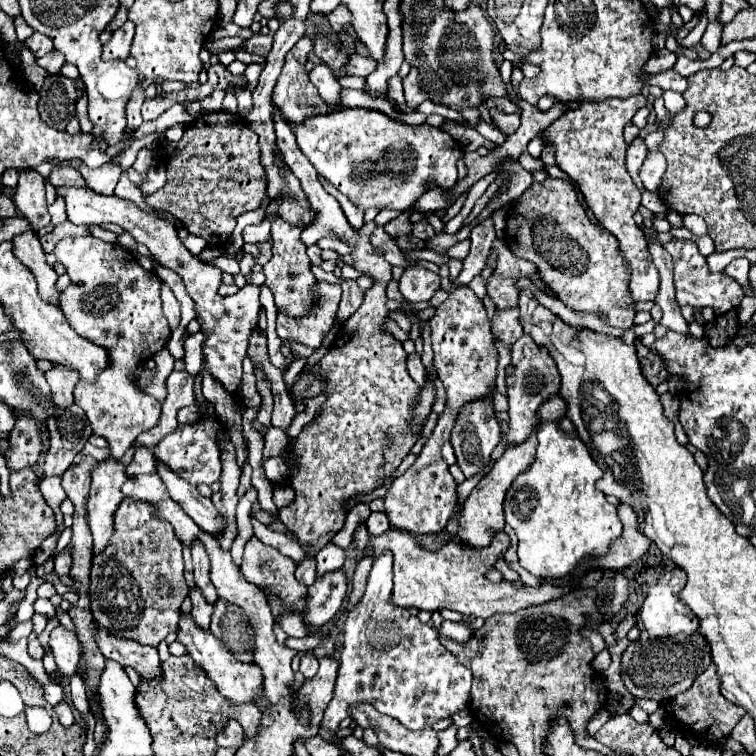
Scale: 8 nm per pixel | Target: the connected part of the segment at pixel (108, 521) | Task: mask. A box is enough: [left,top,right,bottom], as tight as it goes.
[87,458,127,556]

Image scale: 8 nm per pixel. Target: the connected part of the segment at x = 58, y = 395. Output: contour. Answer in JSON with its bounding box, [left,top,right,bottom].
[45,366,79,408]

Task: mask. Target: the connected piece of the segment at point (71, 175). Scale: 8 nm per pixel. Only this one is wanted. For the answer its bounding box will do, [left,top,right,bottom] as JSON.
[49,168,87,188]

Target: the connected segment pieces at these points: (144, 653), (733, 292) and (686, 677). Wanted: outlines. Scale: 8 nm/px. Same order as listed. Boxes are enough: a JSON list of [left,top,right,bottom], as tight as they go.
[[95,624,161,680],[663,238,743,314],[621,632,711,702]]

